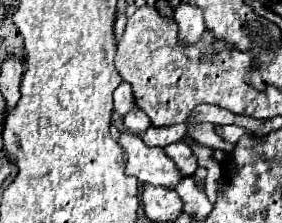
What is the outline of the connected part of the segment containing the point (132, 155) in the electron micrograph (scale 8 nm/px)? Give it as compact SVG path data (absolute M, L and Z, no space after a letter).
M121 133L119 145L127 153L127 175L135 175L139 183L175 189L181 181L177 165L165 155L161 147L147 147L135 133Z

